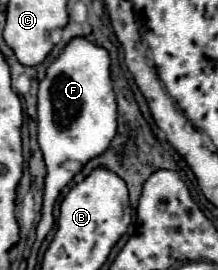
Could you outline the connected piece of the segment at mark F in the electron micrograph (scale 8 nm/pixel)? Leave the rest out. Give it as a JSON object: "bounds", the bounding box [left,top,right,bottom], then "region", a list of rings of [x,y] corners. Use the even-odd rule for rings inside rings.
{"bounds":[36,37,116,243],"region":[[[72,37],[62,53],[52,61],[46,69],[46,77],[38,87],[38,145],[46,161],[46,179],[44,179],[44,201],[42,201],[42,217],[36,227],[36,243],[42,243],[48,231],[54,225],[54,203],[64,185],[72,181],[72,177],[84,167],[86,161],[104,153],[110,141],[116,135],[116,97],[112,91],[110,79],[110,55],[104,47],[94,45],[86,37]]]}

